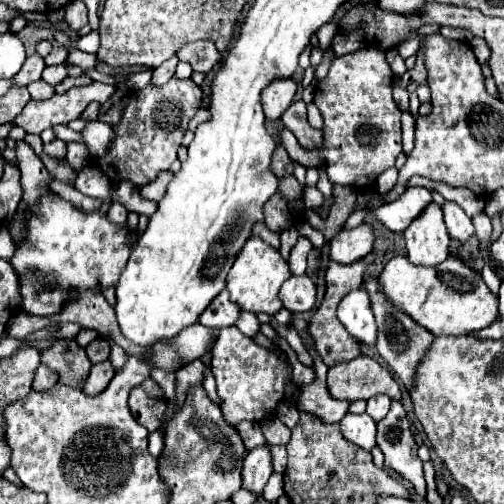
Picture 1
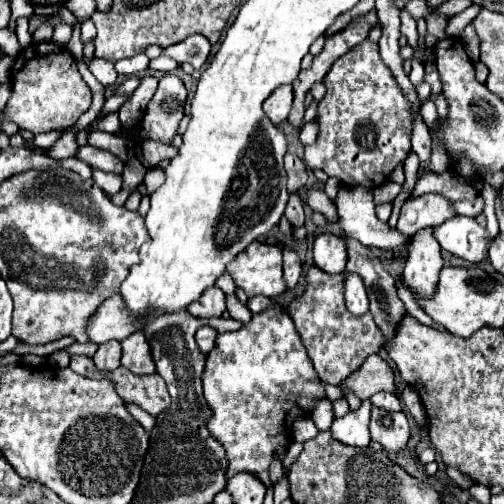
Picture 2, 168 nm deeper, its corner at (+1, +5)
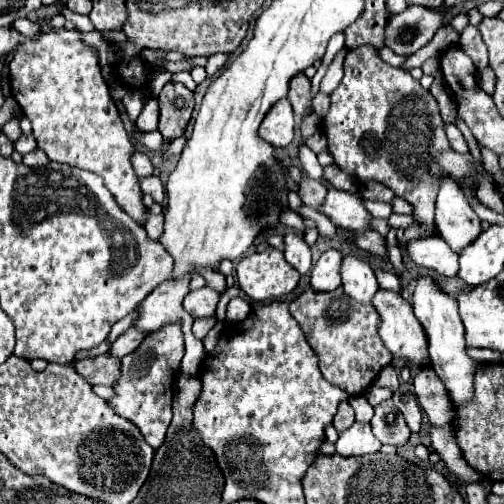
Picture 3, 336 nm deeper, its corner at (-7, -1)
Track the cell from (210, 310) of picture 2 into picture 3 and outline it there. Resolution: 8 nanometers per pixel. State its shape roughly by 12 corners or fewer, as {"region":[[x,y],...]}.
{"region":[[206,286],[192,290],[182,306],[192,318],[212,316],[220,294]]}

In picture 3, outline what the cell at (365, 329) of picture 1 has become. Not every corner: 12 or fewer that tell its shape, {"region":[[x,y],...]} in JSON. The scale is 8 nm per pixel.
{"region":[[354,252],[342,256],[344,292],[370,302],[380,288],[370,262]]}

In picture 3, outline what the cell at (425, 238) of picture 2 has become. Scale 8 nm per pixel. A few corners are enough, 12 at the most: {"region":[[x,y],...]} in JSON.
{"region":[[432,278],[414,290],[432,368],[454,406],[484,362],[466,352],[456,300]]}

